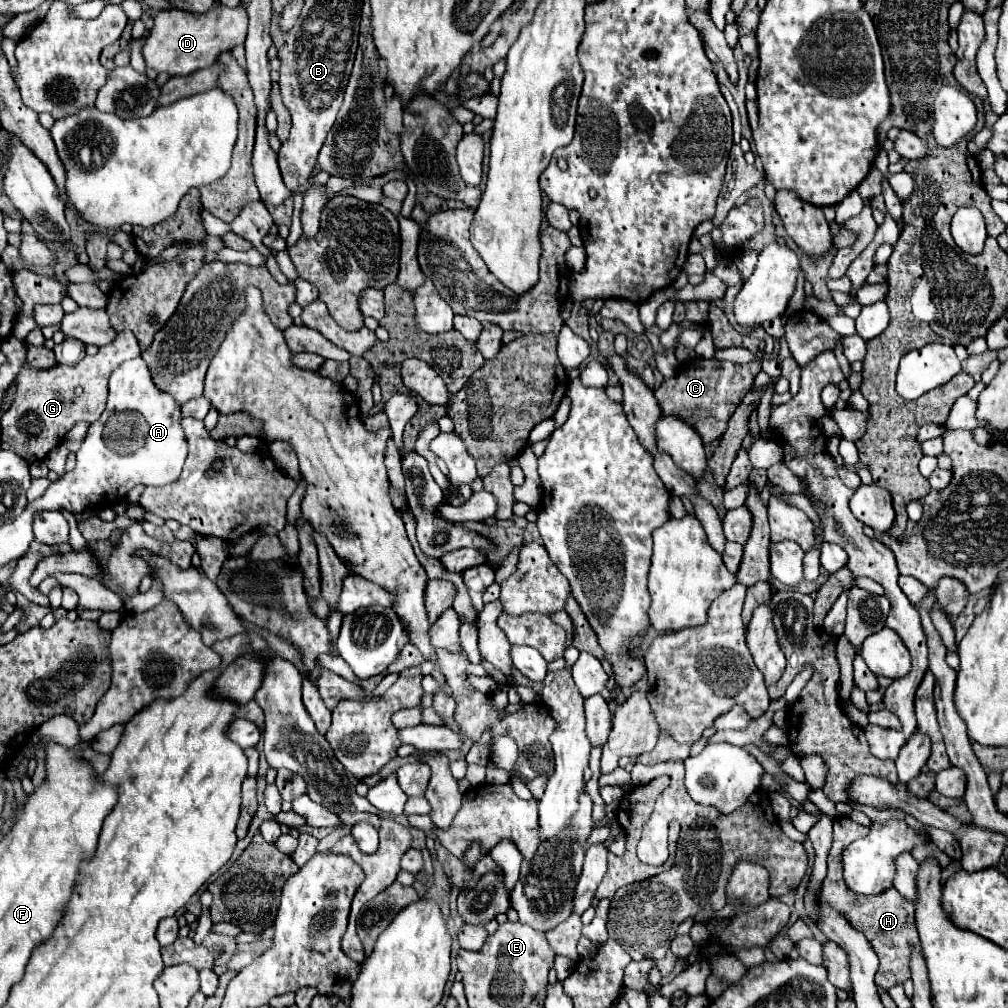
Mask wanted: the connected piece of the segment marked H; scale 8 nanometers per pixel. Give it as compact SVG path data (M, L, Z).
M837 817L833 821L833 847L831 847L829 859L827 859L829 869L827 869L827 877L823 881L823 887L821 887L821 903L825 907L837 909L837 913L843 915L849 921L849 925L853 925L857 931L861 931L869 939L871 947L875 949L875 953L879 957L879 969L875 975L875 983L881 985L883 989L889 989L889 987L903 983L905 979L911 977L909 959L911 959L913 949L921 951L921 947L919 947L919 935L917 935L915 913L913 913L915 907L909 901L905 901L895 887L891 887L889 891L883 891L875 897L859 897L853 891L849 891L845 881L843 881L841 853L849 843L865 837L867 833L869 833L869 827L853 823L851 819Z

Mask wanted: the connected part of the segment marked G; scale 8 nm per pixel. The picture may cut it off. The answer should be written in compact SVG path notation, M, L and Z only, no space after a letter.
M121 331L115 343L109 343L97 351L93 357L85 357L85 395L73 397L73 389L81 385L79 371L75 367L55 365L51 369L35 371L33 367L23 367L15 377L17 389L13 395L11 407L1 415L1 447L15 451L27 463L45 459L45 455L57 447L67 431L77 421L93 423L105 409L107 401L107 379L119 367L121 361L139 357L139 343L133 331Z

